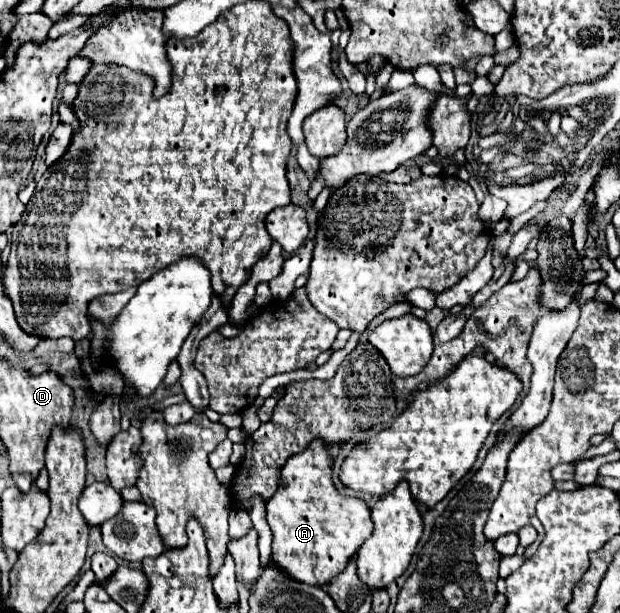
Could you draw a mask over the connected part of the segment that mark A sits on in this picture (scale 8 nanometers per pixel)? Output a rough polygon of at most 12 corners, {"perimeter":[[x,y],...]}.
{"perimeter":[[321,440],[267,502],[273,564],[327,586],[373,532]]}

